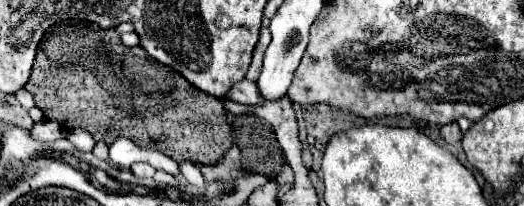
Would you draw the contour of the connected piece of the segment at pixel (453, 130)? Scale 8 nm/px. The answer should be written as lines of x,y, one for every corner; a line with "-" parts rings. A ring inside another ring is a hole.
454,121
454,123
448,123
448,125
442,125
440,133
442,133
442,137
444,137
448,143
458,143
458,141
462,139
462,133
460,133
460,127
458,127
456,121

